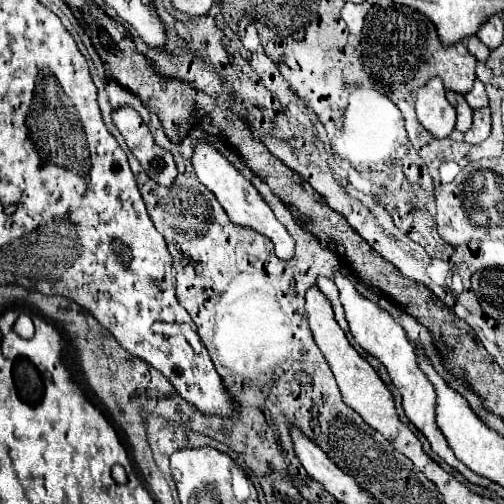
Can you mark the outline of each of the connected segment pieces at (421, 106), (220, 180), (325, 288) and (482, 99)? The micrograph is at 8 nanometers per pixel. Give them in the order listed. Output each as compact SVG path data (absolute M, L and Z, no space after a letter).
M440 78L428 80L428 84L416 92L416 116L434 138L452 134L456 110L446 100L446 88L442 86Z
M198 140L194 144L194 152L192 152L192 166L194 172L198 176L198 180L216 196L216 200L220 202L220 206L226 210L230 222L238 224L238 226L248 226L264 236L268 236L274 242L274 250L276 256L280 260L290 260L294 256L294 240L292 236L284 230L284 226L274 218L270 206L264 202L264 198L260 196L260 192L252 186L250 180L246 180L218 150L216 146L212 146L206 140Z
M318 278L318 288L320 288L320 290L328 296L328 300L332 302L332 308L334 308L336 320L338 320L338 324L344 328L344 332L348 334L348 322L346 322L346 318L344 318L344 308L342 308L342 304L340 304L336 284L334 284L330 278Z
M476 80L476 82L474 82L474 88L472 88L468 94L464 94L464 98L466 98L466 102L468 102L474 110L488 106L488 96L486 96L484 84L482 84L480 80Z

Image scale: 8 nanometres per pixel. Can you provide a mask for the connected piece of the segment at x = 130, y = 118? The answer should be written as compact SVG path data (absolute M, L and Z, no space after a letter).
M116 108L112 112L112 122L124 136L130 152L136 156L144 172L158 184L170 186L176 178L176 166L172 160L172 154L158 144L154 144L154 138L148 130L148 126L142 122L140 114L134 108Z

